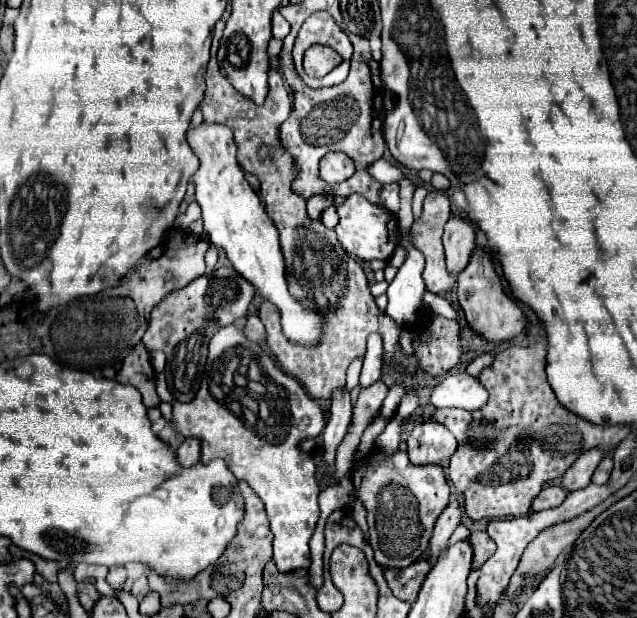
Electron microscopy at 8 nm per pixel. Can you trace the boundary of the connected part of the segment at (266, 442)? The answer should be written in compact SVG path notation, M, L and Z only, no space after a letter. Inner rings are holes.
M228 325L222 327L208 345L204 379L196 397L190 403L174 401L174 425L176 431L182 433L184 437L196 437L202 441L202 463L210 463L212 459L218 457L228 461L228 467L236 475L236 479L248 481L248 485L264 501L270 519L270 529L274 533L274 561L278 569L282 573L308 569L310 567L308 541L320 517L320 509L318 509L320 487L314 477L316 475L314 459L306 451L302 451L300 443L306 437L320 435L326 425L326 419L318 403L304 391L304 387L292 375L284 373L268 351L264 351L258 343L248 341L240 325ZM304 417L308 419L308 427L300 431L298 423Z

